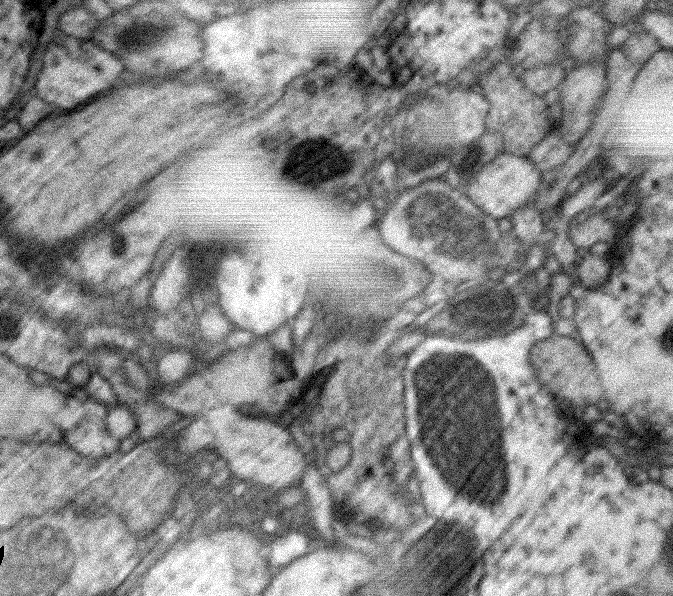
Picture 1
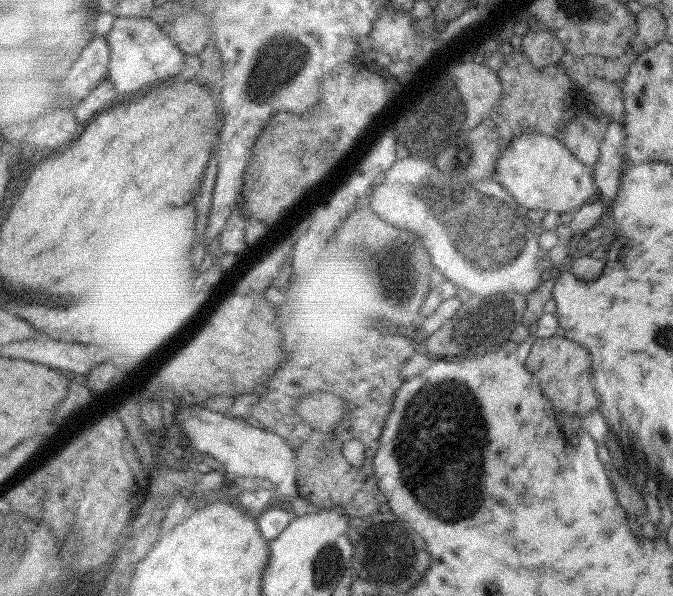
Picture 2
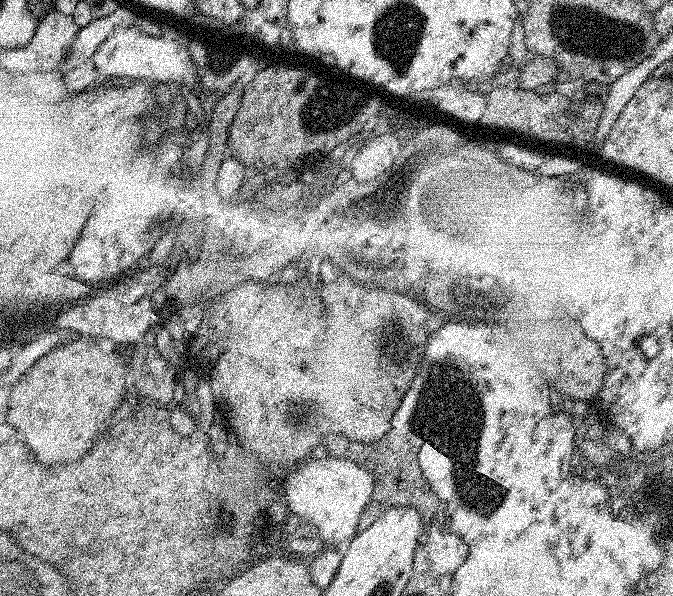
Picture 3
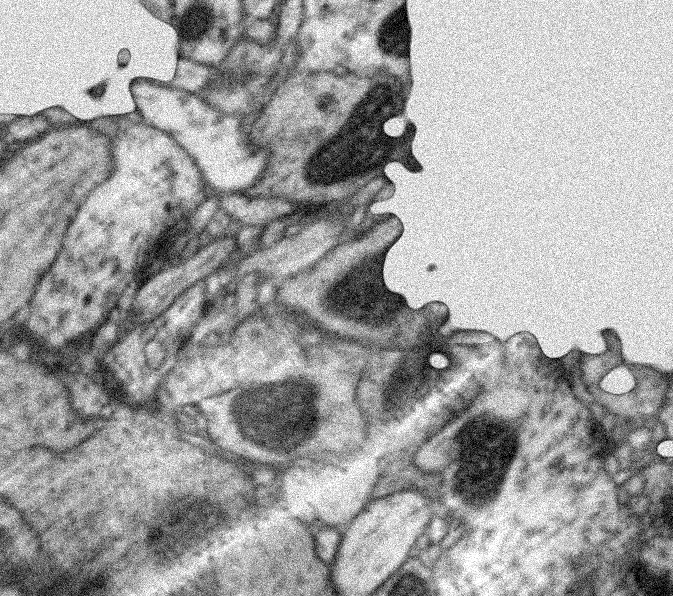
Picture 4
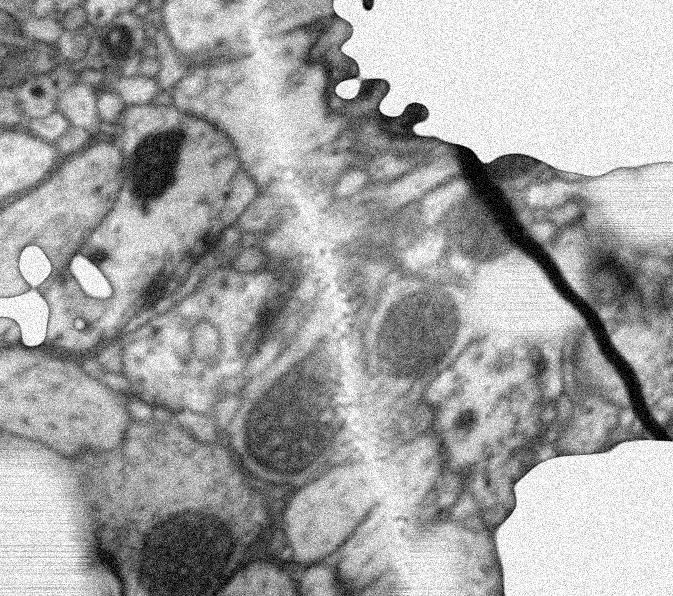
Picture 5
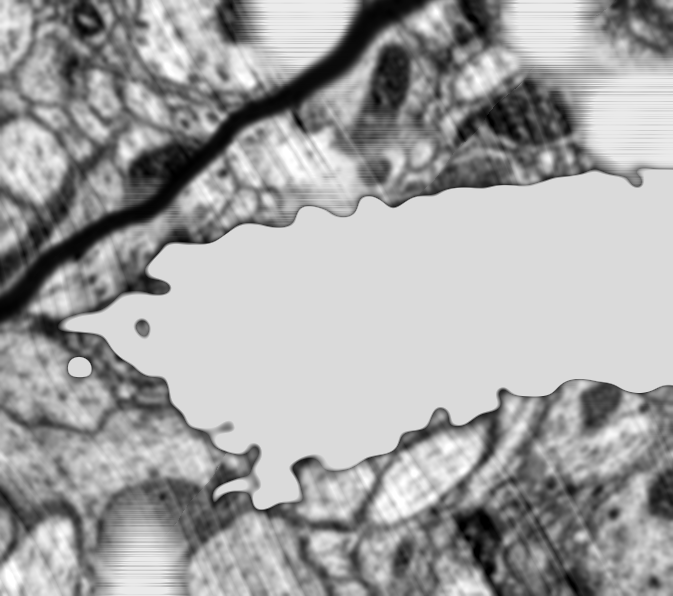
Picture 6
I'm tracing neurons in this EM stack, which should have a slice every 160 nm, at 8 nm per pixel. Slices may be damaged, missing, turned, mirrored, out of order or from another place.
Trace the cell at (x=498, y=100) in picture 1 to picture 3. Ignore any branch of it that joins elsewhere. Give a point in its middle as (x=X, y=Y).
(x=516, y=122)

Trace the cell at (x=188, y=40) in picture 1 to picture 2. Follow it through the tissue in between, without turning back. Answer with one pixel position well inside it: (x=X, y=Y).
(x=189, y=30)

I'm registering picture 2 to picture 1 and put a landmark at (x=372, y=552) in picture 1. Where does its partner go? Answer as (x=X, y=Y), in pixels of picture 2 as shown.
(x=333, y=527)

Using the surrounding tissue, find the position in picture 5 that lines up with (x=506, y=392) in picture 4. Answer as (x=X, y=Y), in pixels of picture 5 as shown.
(x=480, y=357)

